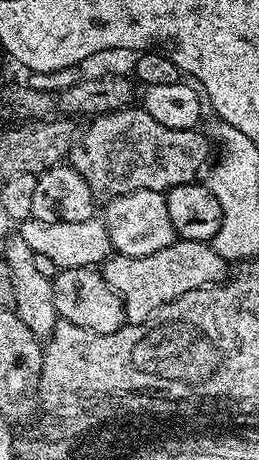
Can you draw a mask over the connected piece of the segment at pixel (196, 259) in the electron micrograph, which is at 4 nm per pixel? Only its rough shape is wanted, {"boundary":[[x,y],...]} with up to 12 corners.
{"boundary":[[211,243],[113,254],[104,279],[128,323],[225,278]]}

